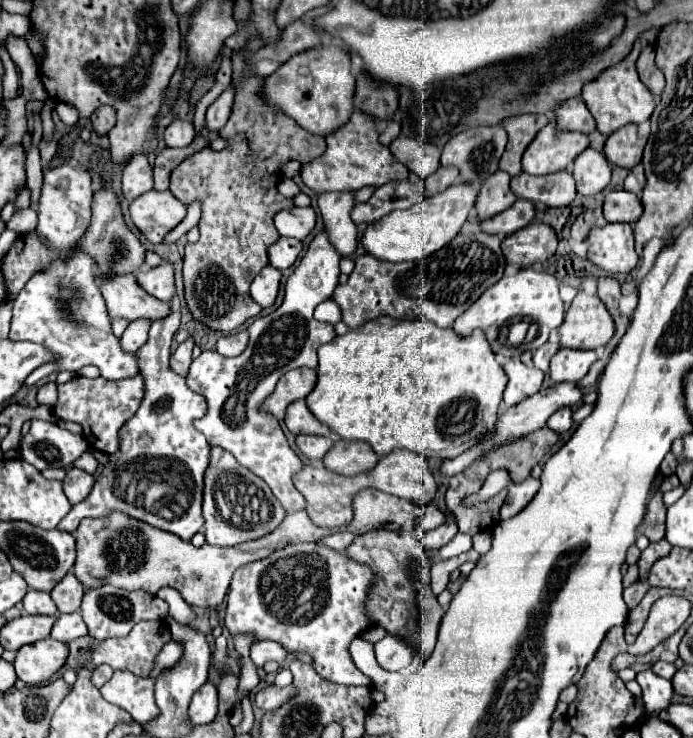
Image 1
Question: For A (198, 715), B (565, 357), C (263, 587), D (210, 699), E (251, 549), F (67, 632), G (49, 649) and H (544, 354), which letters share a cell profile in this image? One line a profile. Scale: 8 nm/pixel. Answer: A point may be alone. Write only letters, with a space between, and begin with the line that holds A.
A D
B
C
E
F
G
H

